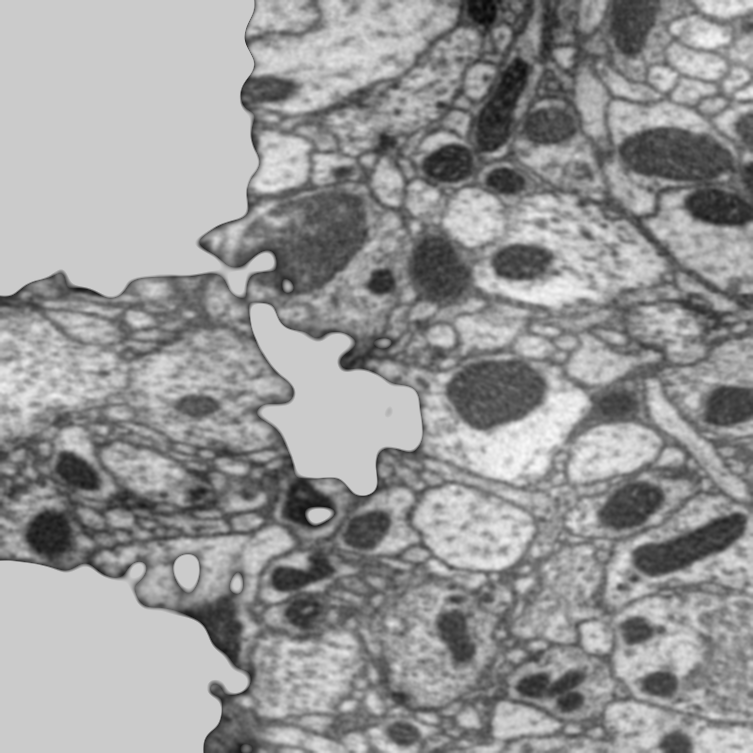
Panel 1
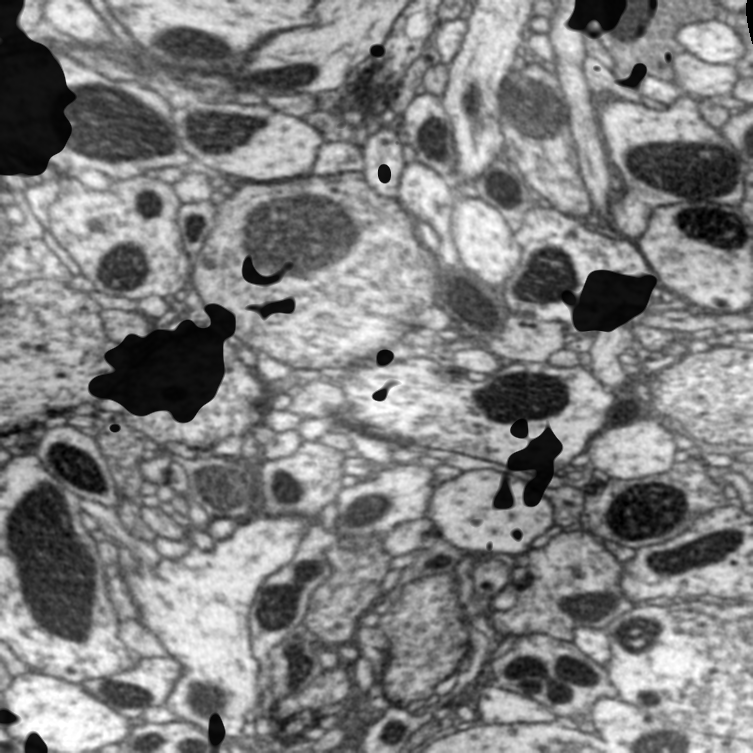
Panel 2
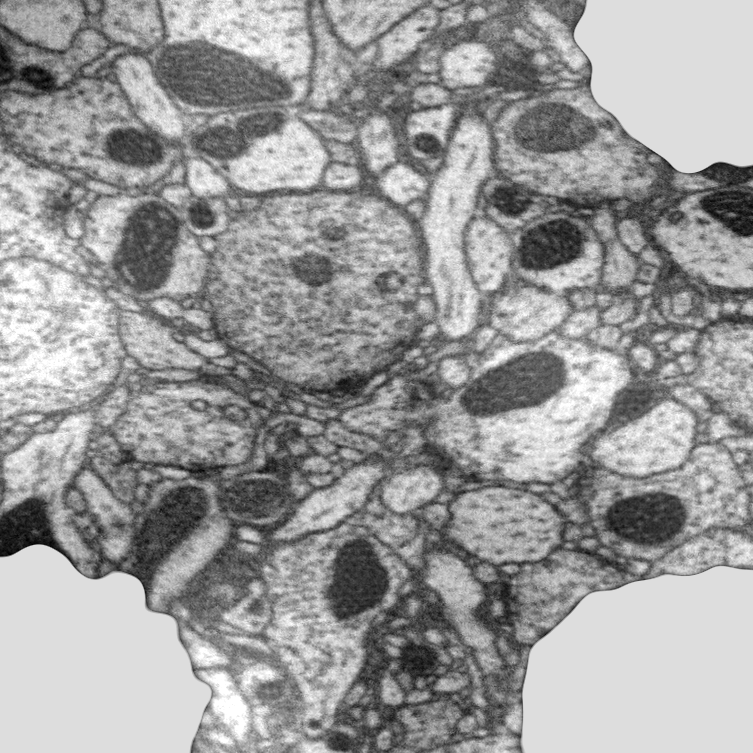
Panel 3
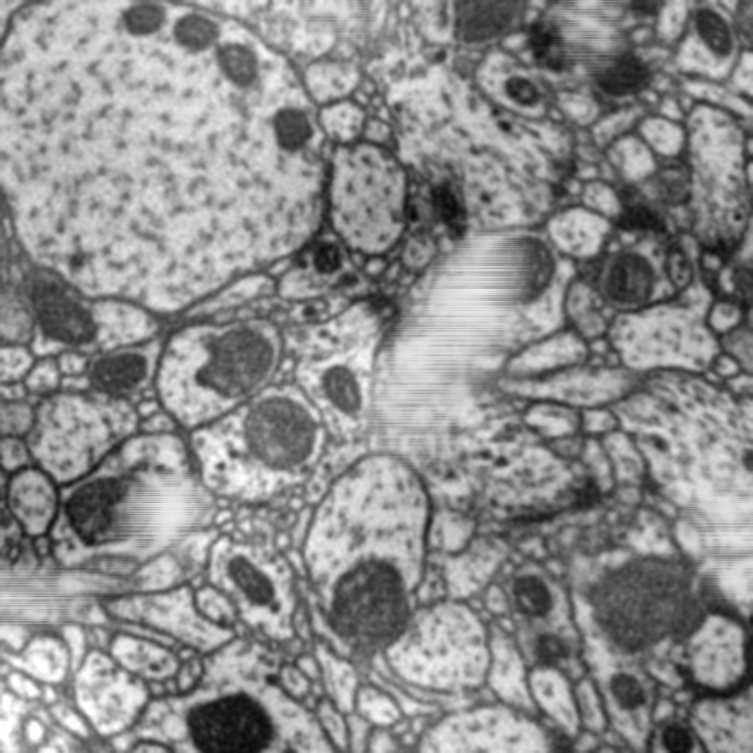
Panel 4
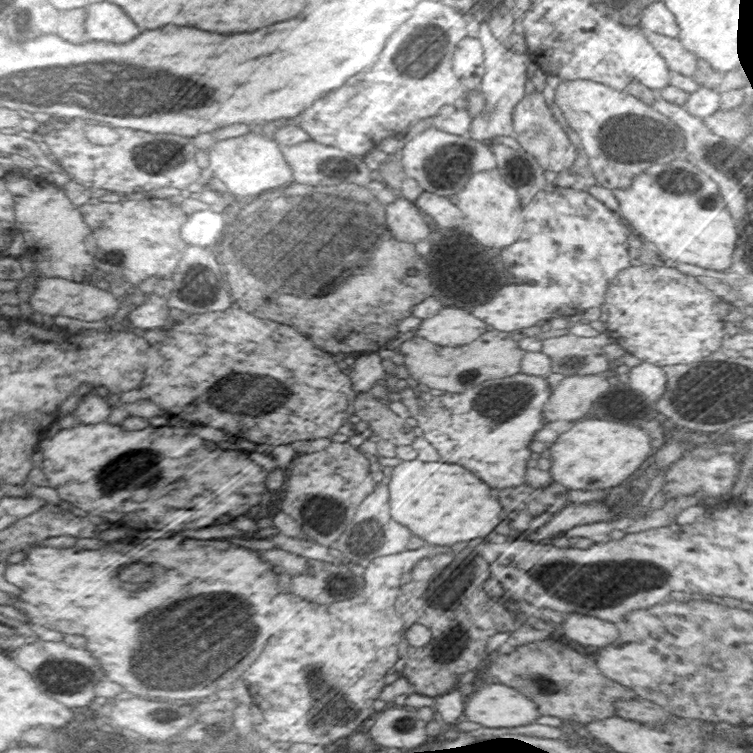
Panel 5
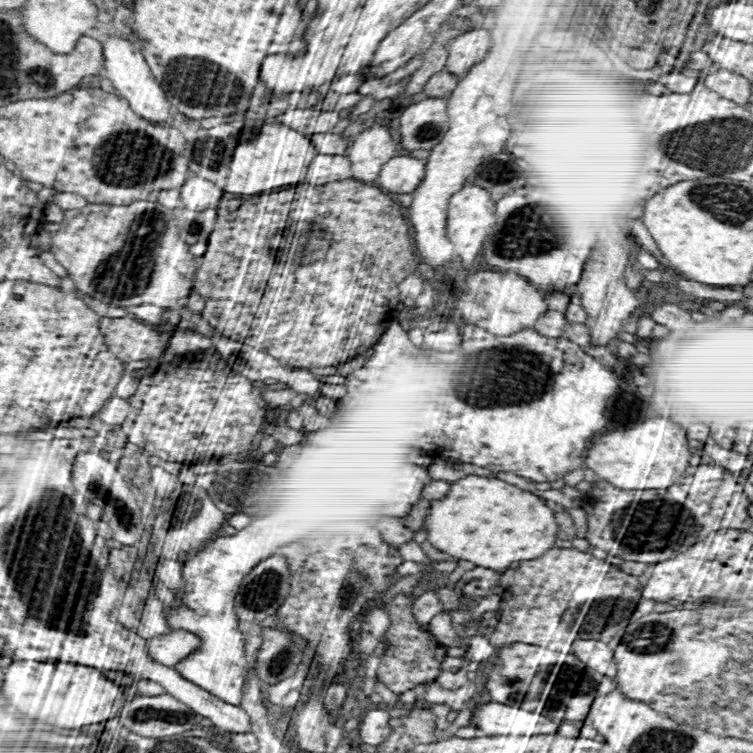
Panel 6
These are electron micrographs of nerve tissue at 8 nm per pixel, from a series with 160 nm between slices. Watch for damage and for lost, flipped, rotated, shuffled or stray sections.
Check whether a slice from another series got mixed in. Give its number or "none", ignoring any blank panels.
4

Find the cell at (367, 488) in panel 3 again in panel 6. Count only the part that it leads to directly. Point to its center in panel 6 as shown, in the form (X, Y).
(206, 606)

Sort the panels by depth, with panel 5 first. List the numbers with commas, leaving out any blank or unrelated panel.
5, 1, 2, 6, 3

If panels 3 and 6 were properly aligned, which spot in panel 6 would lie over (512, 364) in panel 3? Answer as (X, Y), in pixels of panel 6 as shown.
(498, 348)

